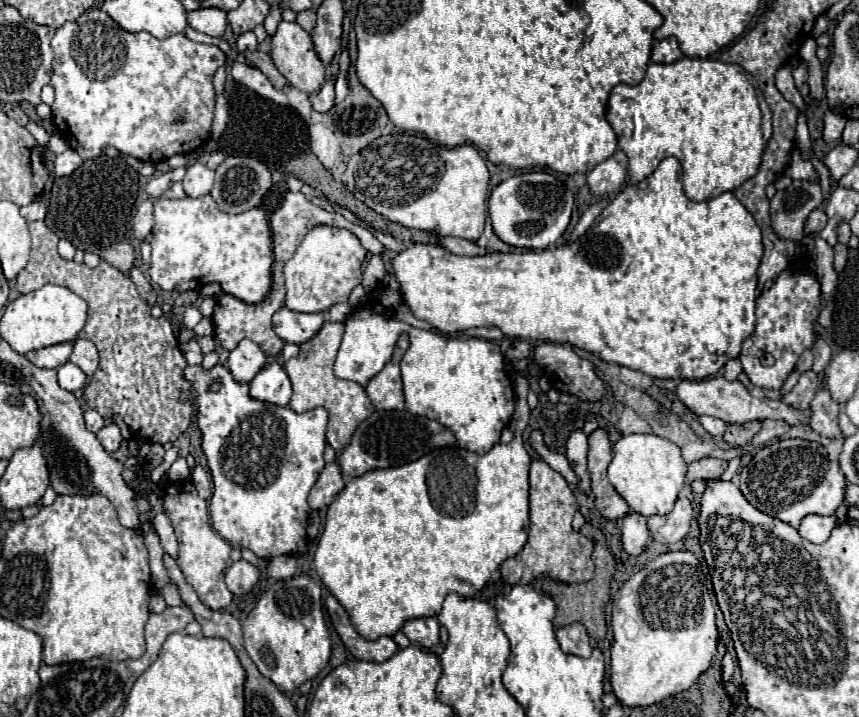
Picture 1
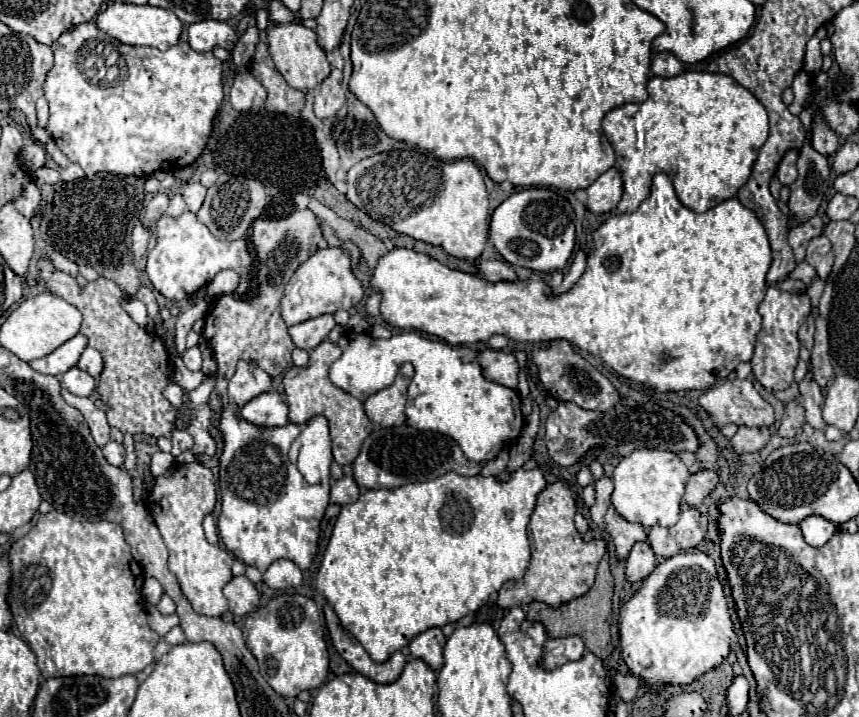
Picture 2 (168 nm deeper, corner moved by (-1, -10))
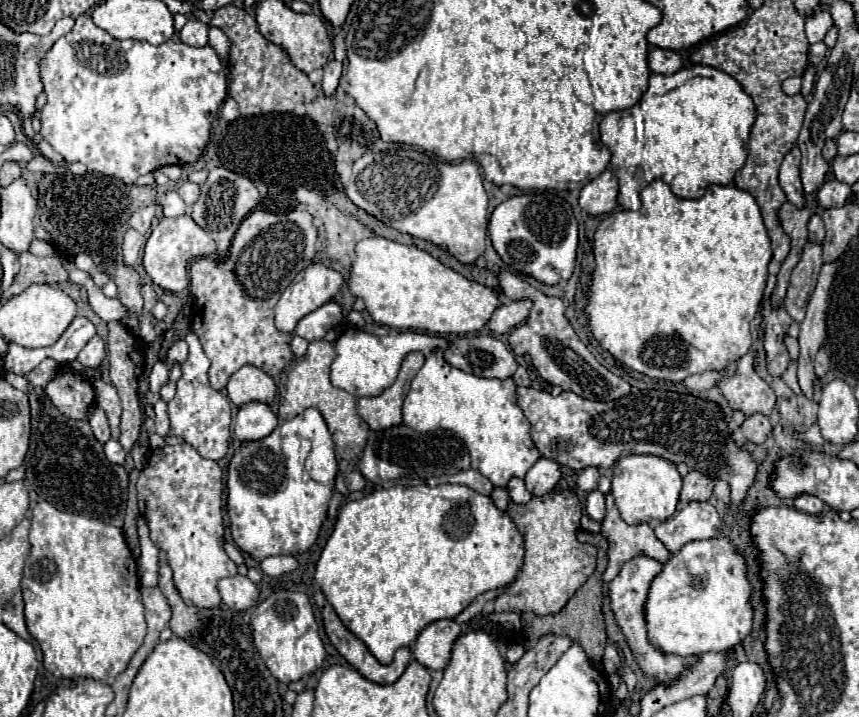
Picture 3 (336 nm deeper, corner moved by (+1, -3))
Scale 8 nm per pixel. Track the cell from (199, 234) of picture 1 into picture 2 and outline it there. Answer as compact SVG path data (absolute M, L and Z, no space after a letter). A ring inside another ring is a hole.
M185 211L179 217L163 215L157 225L157 245L147 255L147 275L153 287L169 301L183 301L185 297L197 293L205 287L219 271L231 269L239 275L239 285L235 289L237 297L249 297L255 291L253 271L255 271L255 255L249 249L247 237L237 241L221 241L217 239L199 219L195 213Z

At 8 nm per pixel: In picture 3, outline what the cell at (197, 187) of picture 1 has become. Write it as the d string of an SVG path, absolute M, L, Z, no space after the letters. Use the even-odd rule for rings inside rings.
M183 182L177 192L179 192L179 196L185 200L185 204L191 206L191 204L195 204L195 200L197 200L197 196L199 196L199 186L193 184L193 182Z

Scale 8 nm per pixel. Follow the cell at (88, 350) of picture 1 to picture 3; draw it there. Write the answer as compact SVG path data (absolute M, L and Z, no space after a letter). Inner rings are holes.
M95 336L87 342L87 346L79 352L77 360L87 368L99 368L105 358L105 342L101 336Z

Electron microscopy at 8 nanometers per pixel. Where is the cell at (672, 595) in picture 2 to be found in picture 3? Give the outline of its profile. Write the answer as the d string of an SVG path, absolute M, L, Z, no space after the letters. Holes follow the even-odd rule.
M711 538L695 540L685 544L677 554L663 564L661 574L653 580L649 590L649 600L645 606L647 632L653 646L661 652L689 656L705 652L721 652L741 644L753 628L753 604L751 604L751 586L747 578L747 560L739 554L729 538Z

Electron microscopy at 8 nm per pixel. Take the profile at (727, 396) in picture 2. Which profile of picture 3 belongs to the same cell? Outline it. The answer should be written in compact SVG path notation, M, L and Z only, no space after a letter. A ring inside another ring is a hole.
M755 346L747 356L739 360L737 374L721 382L719 388L723 396L729 400L733 410L741 410L747 416L755 412L769 416L771 410L775 408L775 392L753 370L753 352L755 352Z

